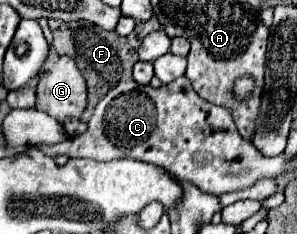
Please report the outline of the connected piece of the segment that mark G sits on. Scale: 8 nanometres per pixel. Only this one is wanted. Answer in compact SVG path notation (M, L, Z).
M58 57L36 89L36 109L64 123L66 119L80 119L88 103L86 81L70 57Z

